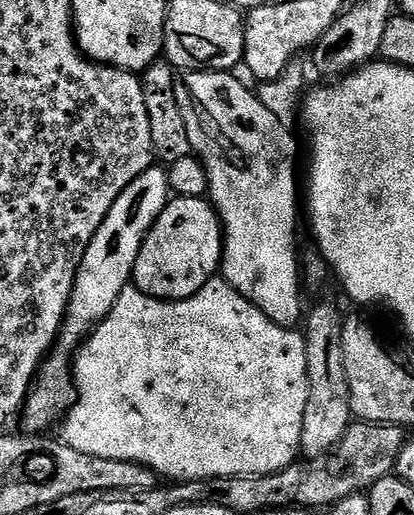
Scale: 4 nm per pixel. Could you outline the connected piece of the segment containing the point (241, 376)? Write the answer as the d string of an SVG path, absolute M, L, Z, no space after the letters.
M222 277L212 278L191 298L180 302L162 302L159 298L142 294L134 285L126 286L117 304L113 304L111 315L87 335L74 355L73 381L77 401L62 419L62 441L66 442L69 448L77 448L77 452L85 452L89 456L105 456L105 460L122 462L140 462L142 466L154 470L163 480L176 478L177 481L183 482L186 478L194 480L221 476L248 478L281 472L286 466L296 465L301 454L301 420L305 420L305 400L309 400L306 347L306 337L298 329L286 330L273 324L273 320L269 320L269 316L265 316L261 308L249 304L249 300L245 300L245 296L238 294Z

